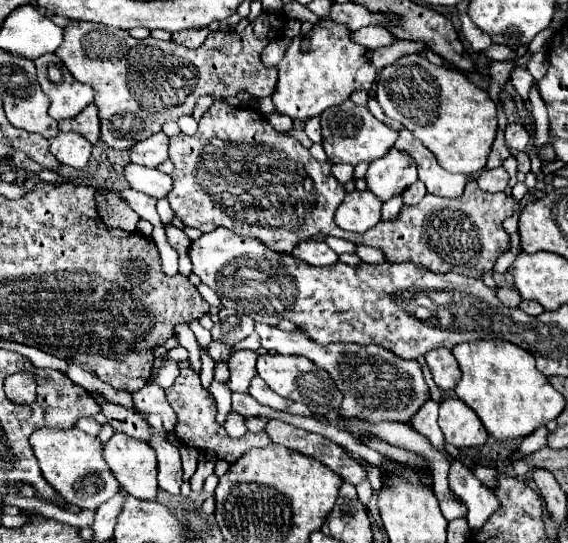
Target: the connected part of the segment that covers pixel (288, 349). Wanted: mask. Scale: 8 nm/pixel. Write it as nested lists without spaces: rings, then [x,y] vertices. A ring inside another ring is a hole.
[[[256,323],[256,333],[260,335],[264,349],[276,351],[280,355],[302,355],[314,361],[318,367],[326,369],[338,383],[338,389],[344,393],[340,415],[358,415],[362,419],[374,421],[408,423],[410,415],[414,415],[414,411],[418,411],[418,407],[422,407],[422,403],[430,399],[430,391],[422,377],[418,361],[396,359],[394,353],[386,351],[384,347],[362,347],[356,343],[332,343],[322,347],[300,329],[286,333],[278,327],[264,323]]]

